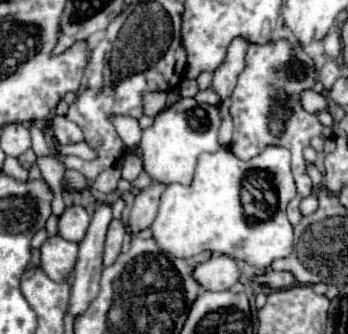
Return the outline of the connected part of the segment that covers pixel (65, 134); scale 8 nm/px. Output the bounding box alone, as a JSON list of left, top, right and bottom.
[54,115,84,143]

